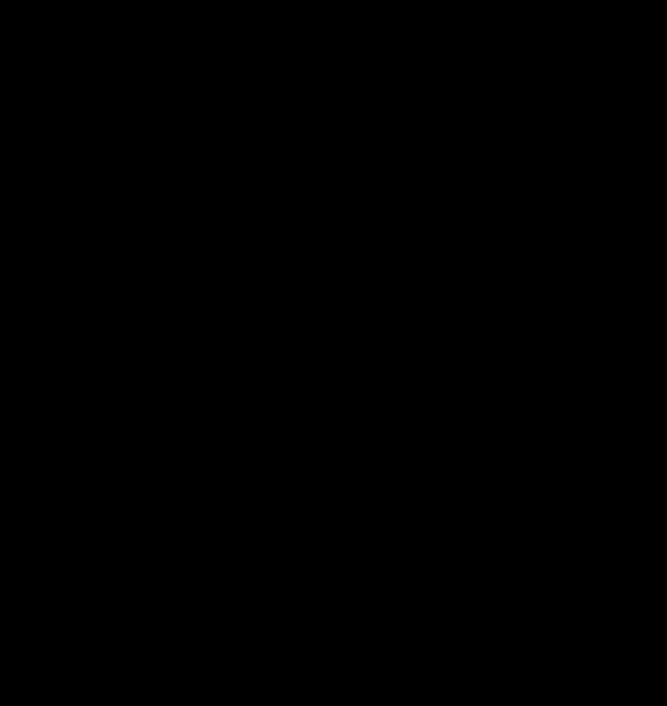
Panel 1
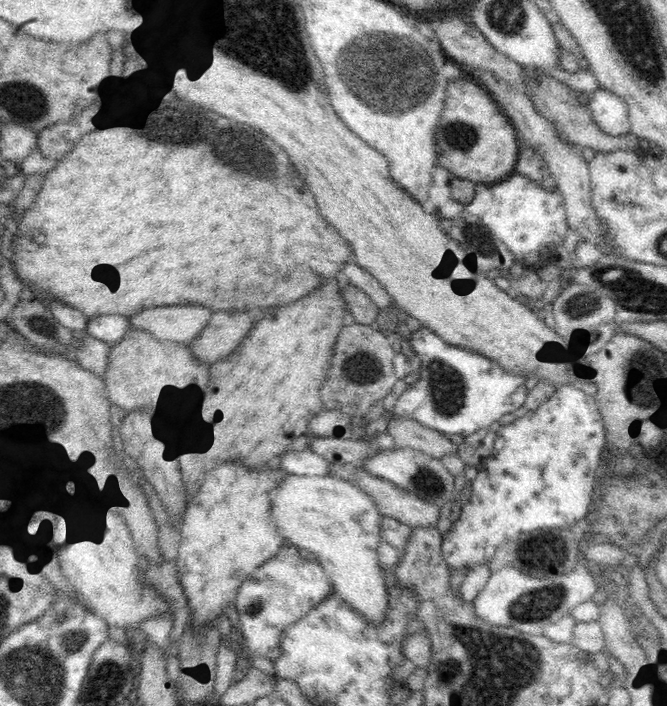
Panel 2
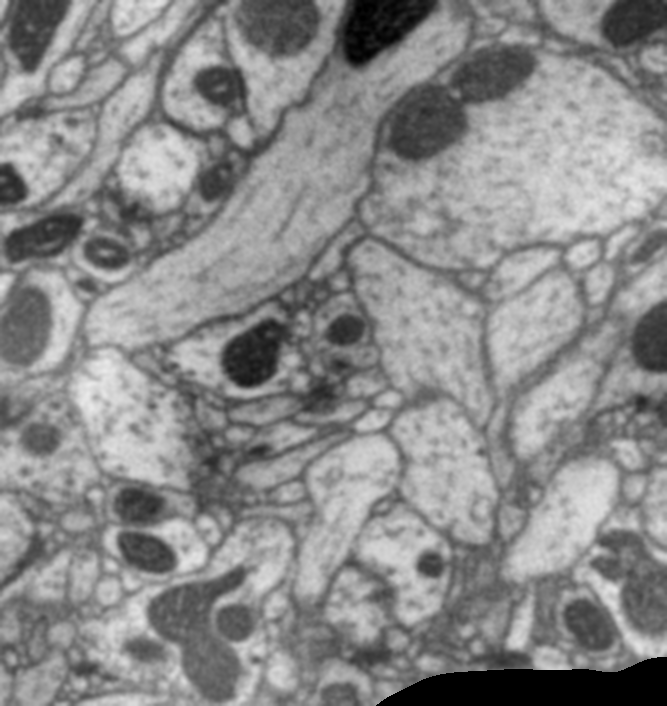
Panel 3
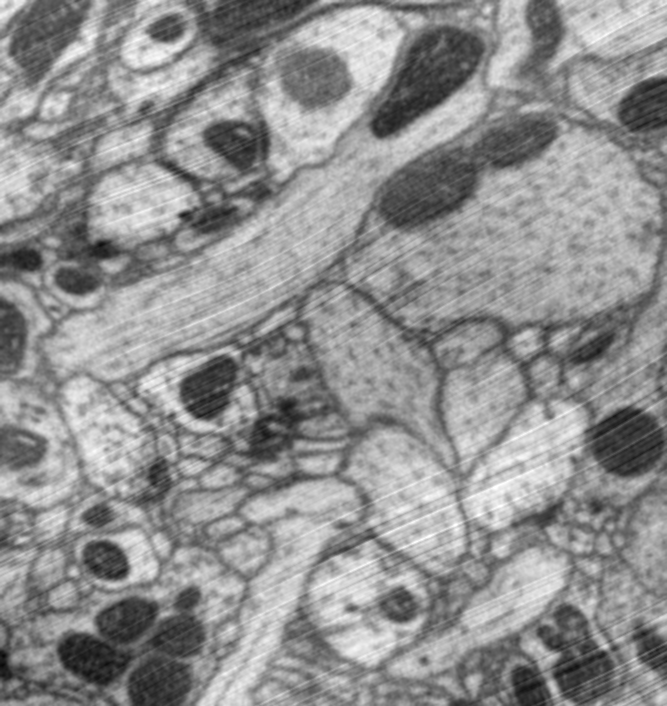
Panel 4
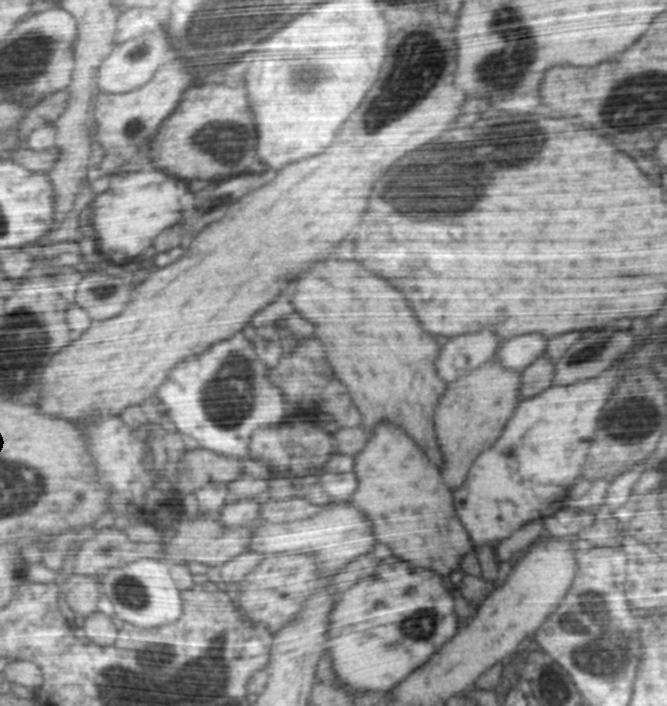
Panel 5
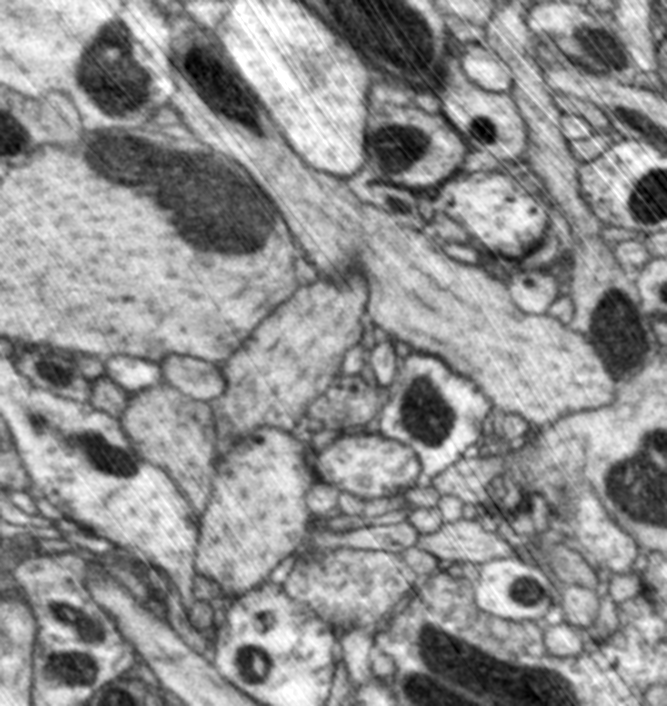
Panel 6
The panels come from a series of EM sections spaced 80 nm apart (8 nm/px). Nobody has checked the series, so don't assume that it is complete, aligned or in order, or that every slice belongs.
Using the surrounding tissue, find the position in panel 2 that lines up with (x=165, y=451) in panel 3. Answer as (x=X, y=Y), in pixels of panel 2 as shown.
(x=520, y=494)

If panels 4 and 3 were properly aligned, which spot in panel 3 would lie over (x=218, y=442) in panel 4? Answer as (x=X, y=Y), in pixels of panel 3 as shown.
(x=269, y=408)

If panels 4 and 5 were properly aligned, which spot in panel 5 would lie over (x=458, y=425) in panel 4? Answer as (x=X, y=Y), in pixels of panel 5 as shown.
(x=460, y=436)

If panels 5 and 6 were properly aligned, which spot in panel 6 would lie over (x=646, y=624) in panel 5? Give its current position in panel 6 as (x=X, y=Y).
(x=8, y=636)

